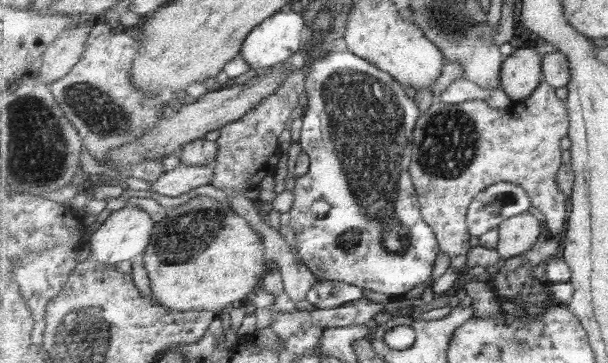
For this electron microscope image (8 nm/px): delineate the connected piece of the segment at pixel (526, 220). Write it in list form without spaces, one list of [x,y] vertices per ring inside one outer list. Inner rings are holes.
[[[529,212],[502,221],[497,229],[499,230],[497,250],[502,260],[515,259],[518,255],[530,251],[542,236],[540,221]]]

